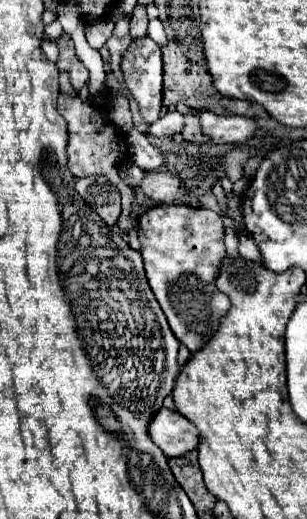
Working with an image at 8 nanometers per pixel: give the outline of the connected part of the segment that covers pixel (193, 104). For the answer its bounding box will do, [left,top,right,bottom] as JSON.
[162,42,268,118]

